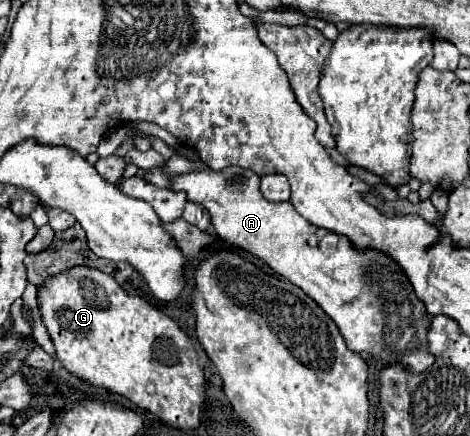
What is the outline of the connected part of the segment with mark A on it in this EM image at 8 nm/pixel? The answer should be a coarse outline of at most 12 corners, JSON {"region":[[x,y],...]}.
{"region":[[239,166],[171,176],[223,242],[299,286],[349,350],[425,372],[403,270]]}

